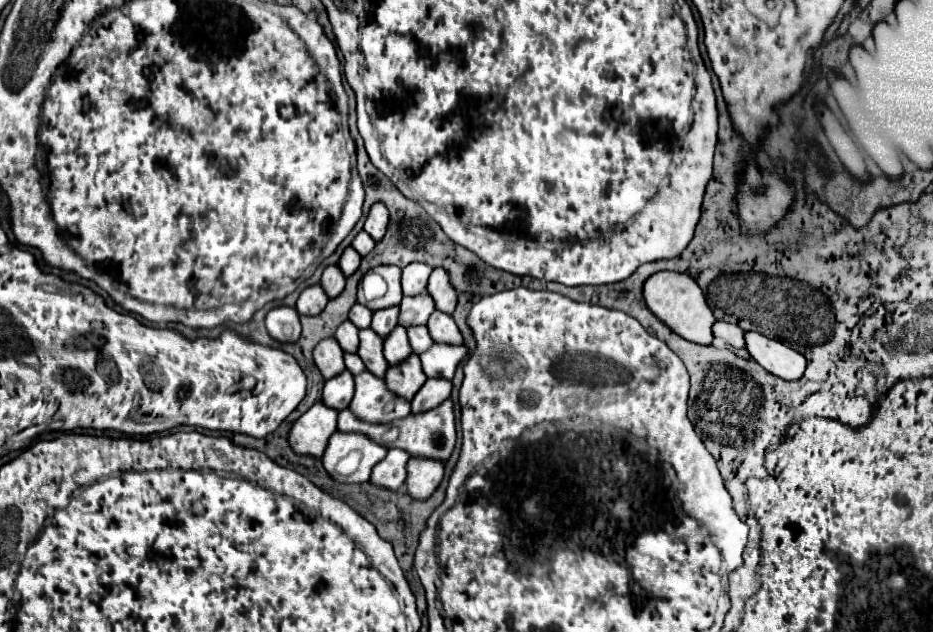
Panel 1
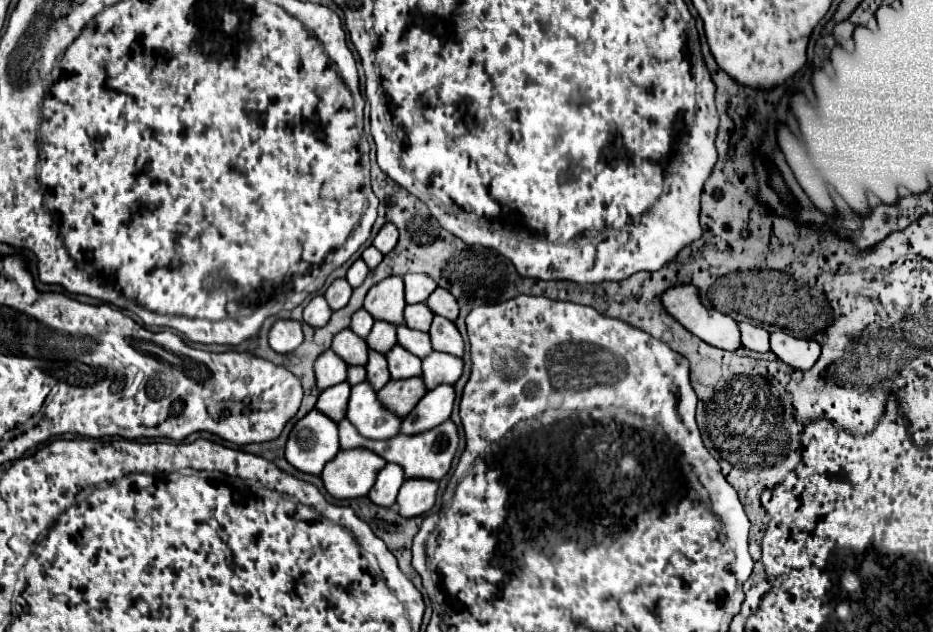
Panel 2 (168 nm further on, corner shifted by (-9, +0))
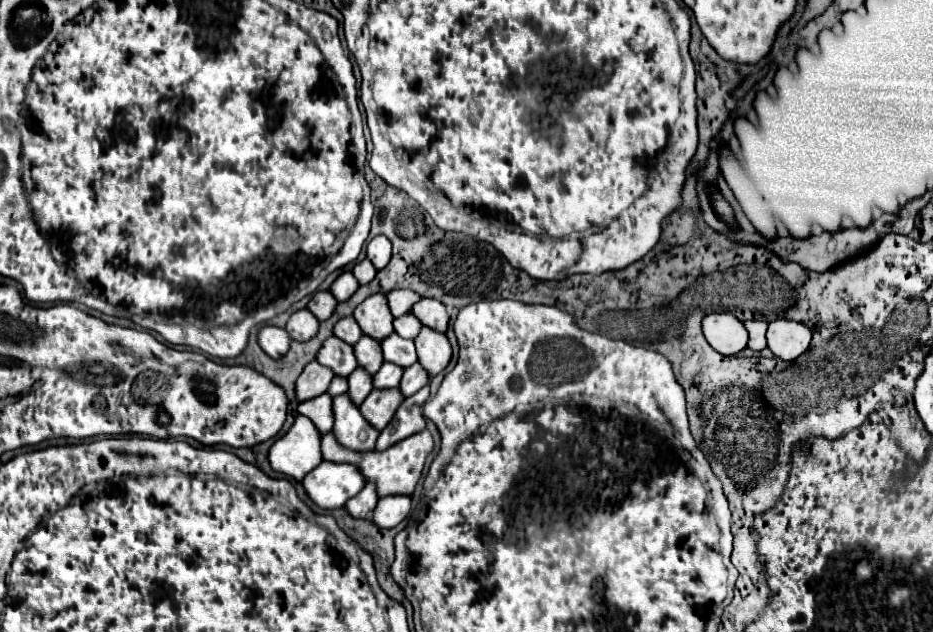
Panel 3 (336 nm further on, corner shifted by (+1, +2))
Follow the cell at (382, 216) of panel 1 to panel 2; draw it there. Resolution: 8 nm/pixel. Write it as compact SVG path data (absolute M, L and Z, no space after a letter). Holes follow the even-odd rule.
M387 223L387 225L383 225L383 229L377 233L377 237L375 237L373 245L375 245L383 255L387 255L387 253L391 253L391 251L395 249L397 237L399 237L399 233L397 233L395 225Z

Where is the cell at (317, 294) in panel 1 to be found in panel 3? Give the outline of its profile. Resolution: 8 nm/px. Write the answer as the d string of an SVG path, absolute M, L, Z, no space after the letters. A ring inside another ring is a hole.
M303 307L291 315L285 329L295 341L309 341L319 329L319 319L307 307Z

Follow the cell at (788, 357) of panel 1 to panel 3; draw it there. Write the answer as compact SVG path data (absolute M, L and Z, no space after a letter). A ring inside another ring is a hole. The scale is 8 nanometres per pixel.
M777 319L769 323L767 329L767 347L777 359L793 361L807 351L811 343L811 329L797 321Z

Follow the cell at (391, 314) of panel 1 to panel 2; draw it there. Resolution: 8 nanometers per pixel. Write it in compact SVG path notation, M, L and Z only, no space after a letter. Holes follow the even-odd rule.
M375 321L371 333L367 335L365 341L367 341L369 349L379 351L379 353L385 355L385 353L391 351L391 347L397 343L395 331L397 331L395 325L391 325L391 323L387 323L387 321Z

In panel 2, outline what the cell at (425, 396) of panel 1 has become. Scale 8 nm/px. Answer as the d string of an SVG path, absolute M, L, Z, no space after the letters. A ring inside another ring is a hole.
M439 385L425 393L425 397L415 405L415 409L401 421L399 433L423 433L431 427L437 427L439 423L447 421L453 409L455 391L451 385Z

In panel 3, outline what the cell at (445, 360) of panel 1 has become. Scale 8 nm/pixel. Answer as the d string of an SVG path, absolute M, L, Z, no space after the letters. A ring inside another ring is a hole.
M417 361L417 363L413 363L411 367L407 367L405 369L405 373L403 373L403 379L401 379L401 391L403 391L403 395L405 397L409 397L411 393L417 393L421 387L425 387L425 385L429 385L429 373L427 373L427 369Z

